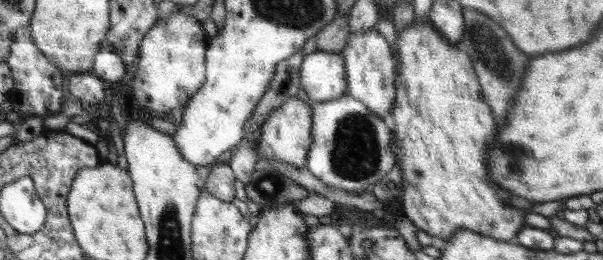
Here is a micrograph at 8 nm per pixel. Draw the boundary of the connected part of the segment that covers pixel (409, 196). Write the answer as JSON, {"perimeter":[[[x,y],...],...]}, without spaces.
{"perimeter":[[[429,16],[423,21],[414,19],[409,27],[404,28],[400,34],[397,34],[397,44],[399,53],[399,75],[398,81],[395,82],[395,87],[398,88],[398,97],[395,98],[394,108],[392,109],[391,116],[395,122],[395,136],[396,141],[396,155],[398,164],[401,168],[401,178],[403,179],[403,197],[404,197],[404,212],[405,216],[422,231],[427,232],[434,240],[441,238],[446,242],[457,231],[473,231],[475,234],[482,234],[483,236],[490,236],[499,240],[515,241],[518,232],[526,227],[525,217],[526,211],[519,207],[514,207],[508,203],[508,196],[513,196],[508,190],[496,185],[490,177],[490,170],[486,165],[486,152],[488,146],[492,144],[492,140],[498,134],[497,120],[492,115],[490,106],[484,101],[482,89],[480,88],[478,77],[475,74],[470,55],[458,44],[450,44],[450,42],[438,32],[436,28],[431,25]]]}

